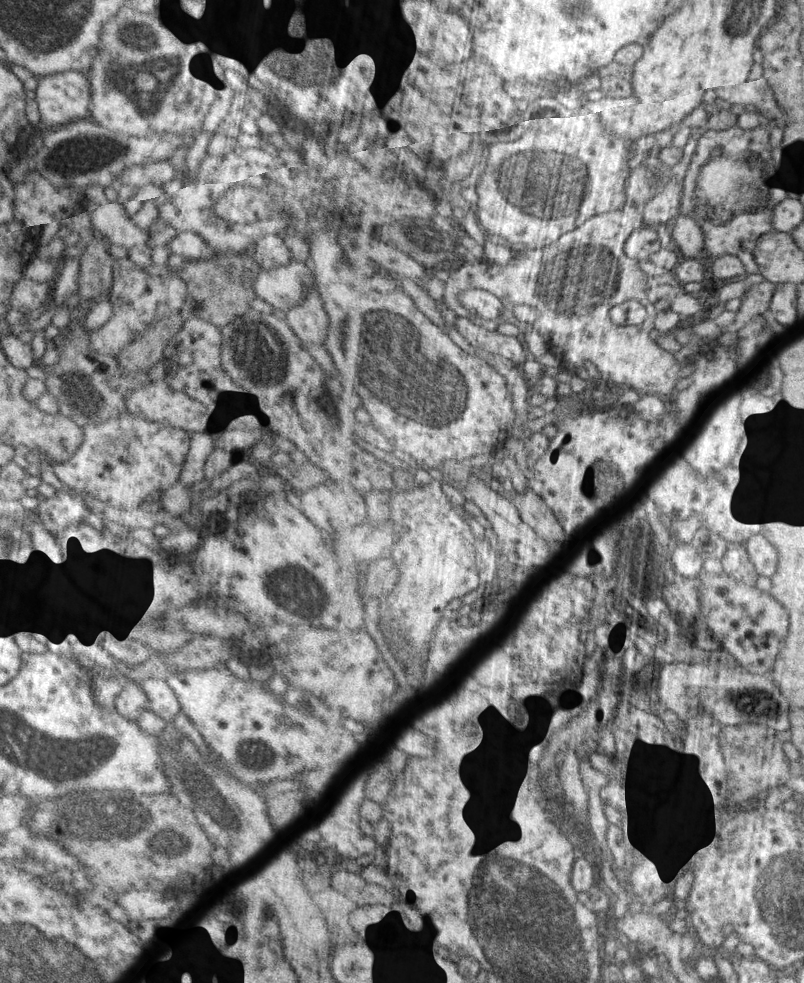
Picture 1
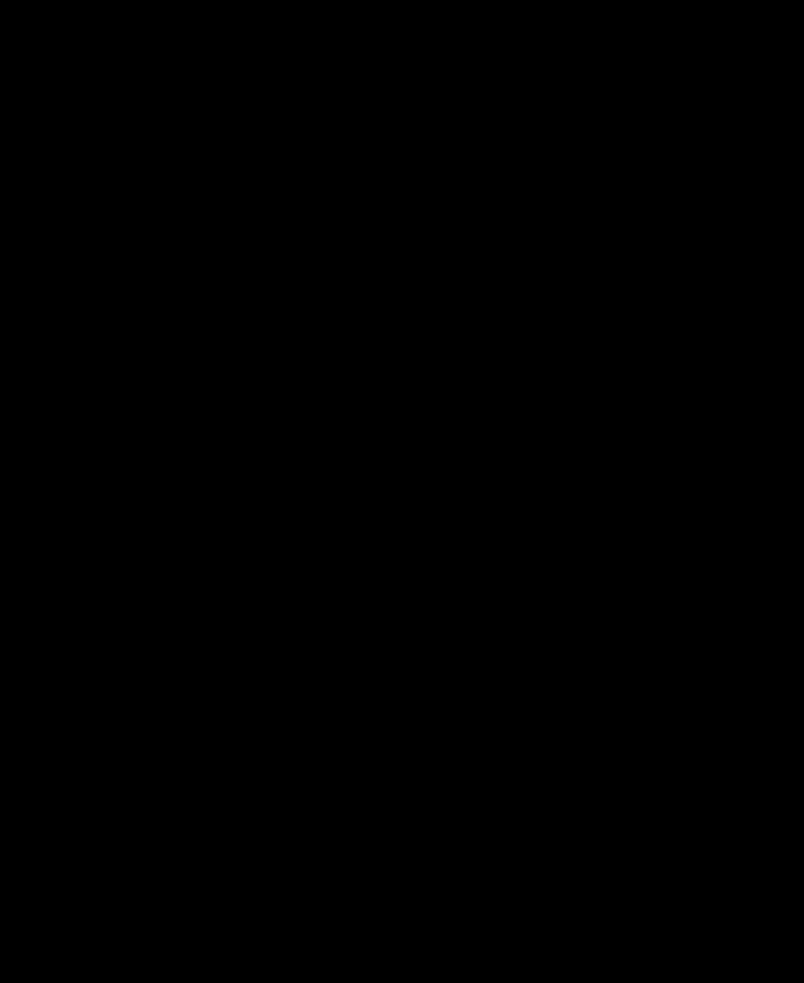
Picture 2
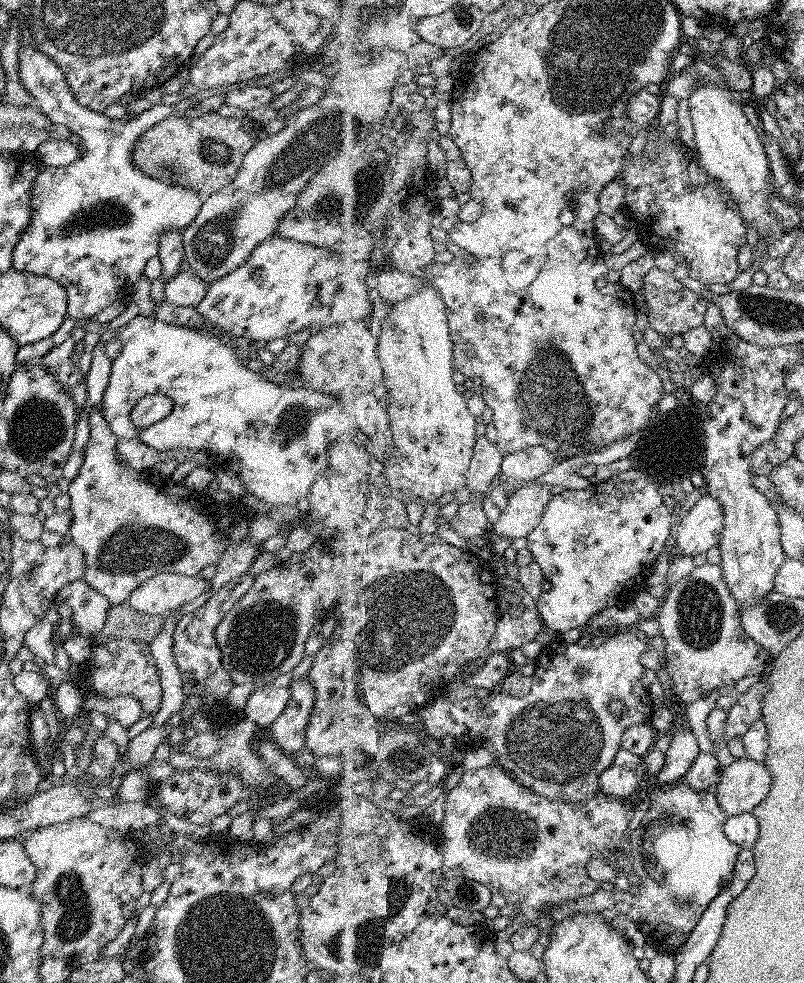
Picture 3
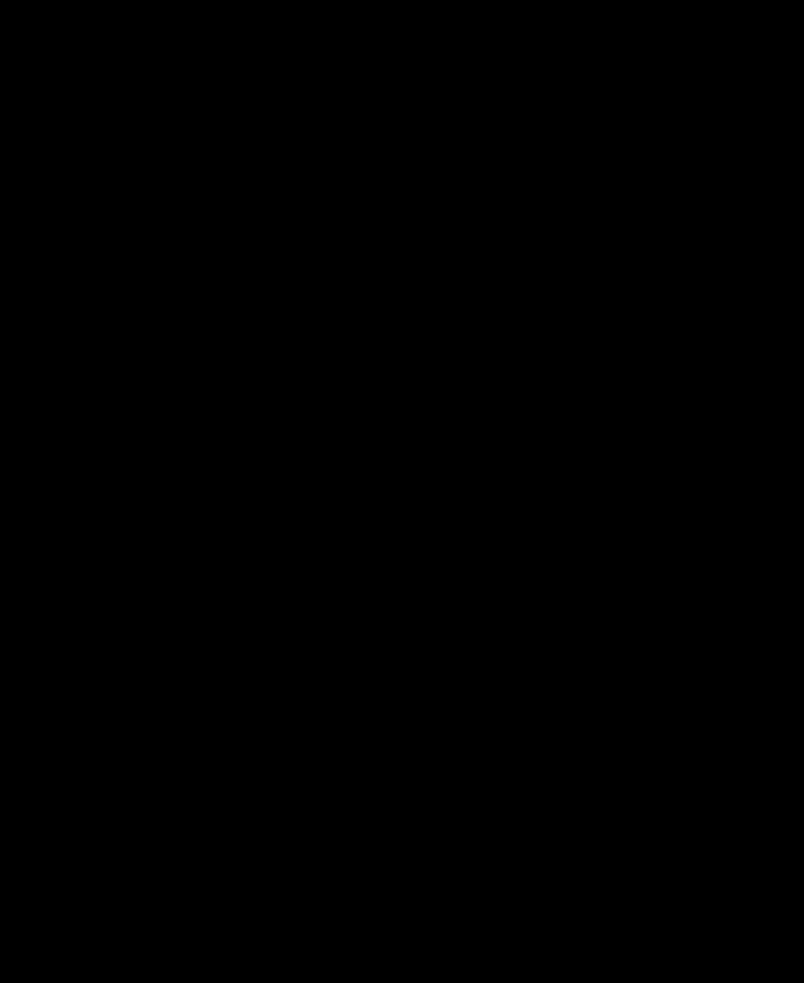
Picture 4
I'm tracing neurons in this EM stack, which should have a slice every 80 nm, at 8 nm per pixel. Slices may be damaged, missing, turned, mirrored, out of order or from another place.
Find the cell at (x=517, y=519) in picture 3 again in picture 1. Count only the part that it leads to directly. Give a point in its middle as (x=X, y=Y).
(x=533, y=509)

